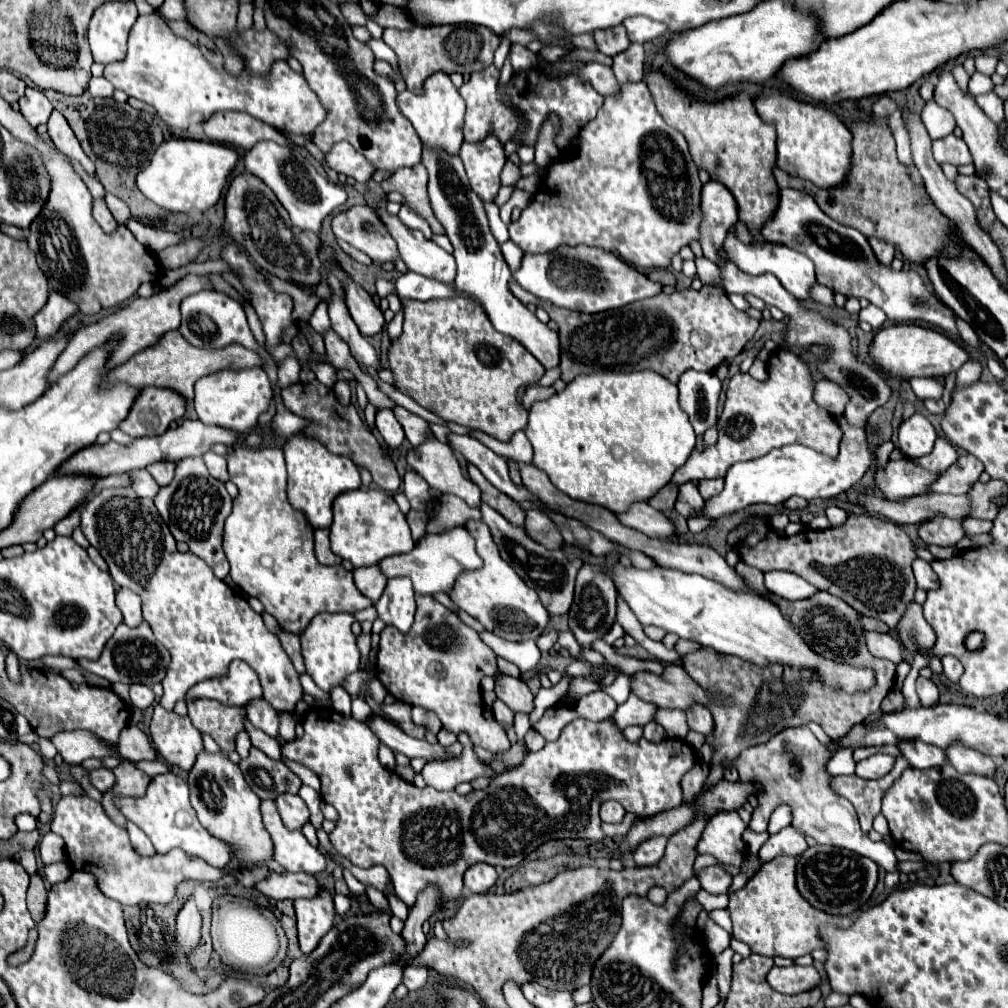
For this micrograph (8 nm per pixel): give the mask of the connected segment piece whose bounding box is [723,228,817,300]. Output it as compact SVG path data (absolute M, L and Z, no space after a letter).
M729 228L723 248L727 252L727 258L731 262L735 262L739 270L743 270L747 274L755 274L755 276L757 274L771 272L771 274L775 274L779 278L779 282L783 284L783 288L787 292L791 292L793 296L797 296L799 300L807 300L809 298L809 292L807 290L811 290L811 286L817 282L815 280L815 266L813 266L813 262L805 254L801 254L801 252L797 252L797 250L785 246L785 244L773 244L773 242L765 242L763 246L743 244L735 236L735 228Z

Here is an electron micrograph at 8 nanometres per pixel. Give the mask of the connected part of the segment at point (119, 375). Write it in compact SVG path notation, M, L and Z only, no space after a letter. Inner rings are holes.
M173 330L173 332L167 332L161 338L161 342L155 344L153 348L147 348L147 350L135 354L125 364L117 366L109 374L109 378L119 380L119 382L127 382L129 386L135 386L135 388L147 388L147 386L175 388L177 392L181 392L181 396L191 400L193 398L193 386L199 378L221 372L221 370L245 370L245 368L263 368L261 356L253 350L247 350L247 348L239 346L239 344L231 344L231 346L225 346L225 348L219 348L219 350L195 348L177 330ZM145 374L149 376L147 386L145 386L145 380L143 380Z

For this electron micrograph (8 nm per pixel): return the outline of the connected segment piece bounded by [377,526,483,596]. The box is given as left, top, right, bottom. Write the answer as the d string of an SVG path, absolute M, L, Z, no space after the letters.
M457 526L457 528L437 534L437 536L423 536L419 546L415 546L411 552L387 556L377 566L385 578L409 576L413 580L415 592L431 596L435 592L449 592L455 584L455 578L463 570L477 570L477 568L481 568L481 564L483 564L483 560L479 558L477 550L475 550L473 538L469 536L469 532L463 526Z

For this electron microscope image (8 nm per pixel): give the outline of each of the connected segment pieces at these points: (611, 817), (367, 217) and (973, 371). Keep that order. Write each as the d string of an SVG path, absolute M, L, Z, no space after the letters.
M607 800L601 804L601 820L603 822L609 822L609 824L617 824L621 822L625 816L625 808L615 802L615 800Z
M353 206L353 208L333 216L331 228L337 238L363 250L373 262L383 264L383 262L391 260L397 264L399 272L407 272L407 268L397 252L397 244L393 242L391 234L385 230L383 222L377 218L379 216L375 214L373 208Z
M969 360L963 364L963 368L957 370L957 386L965 386L969 382L975 382L981 378L983 366L979 360Z

